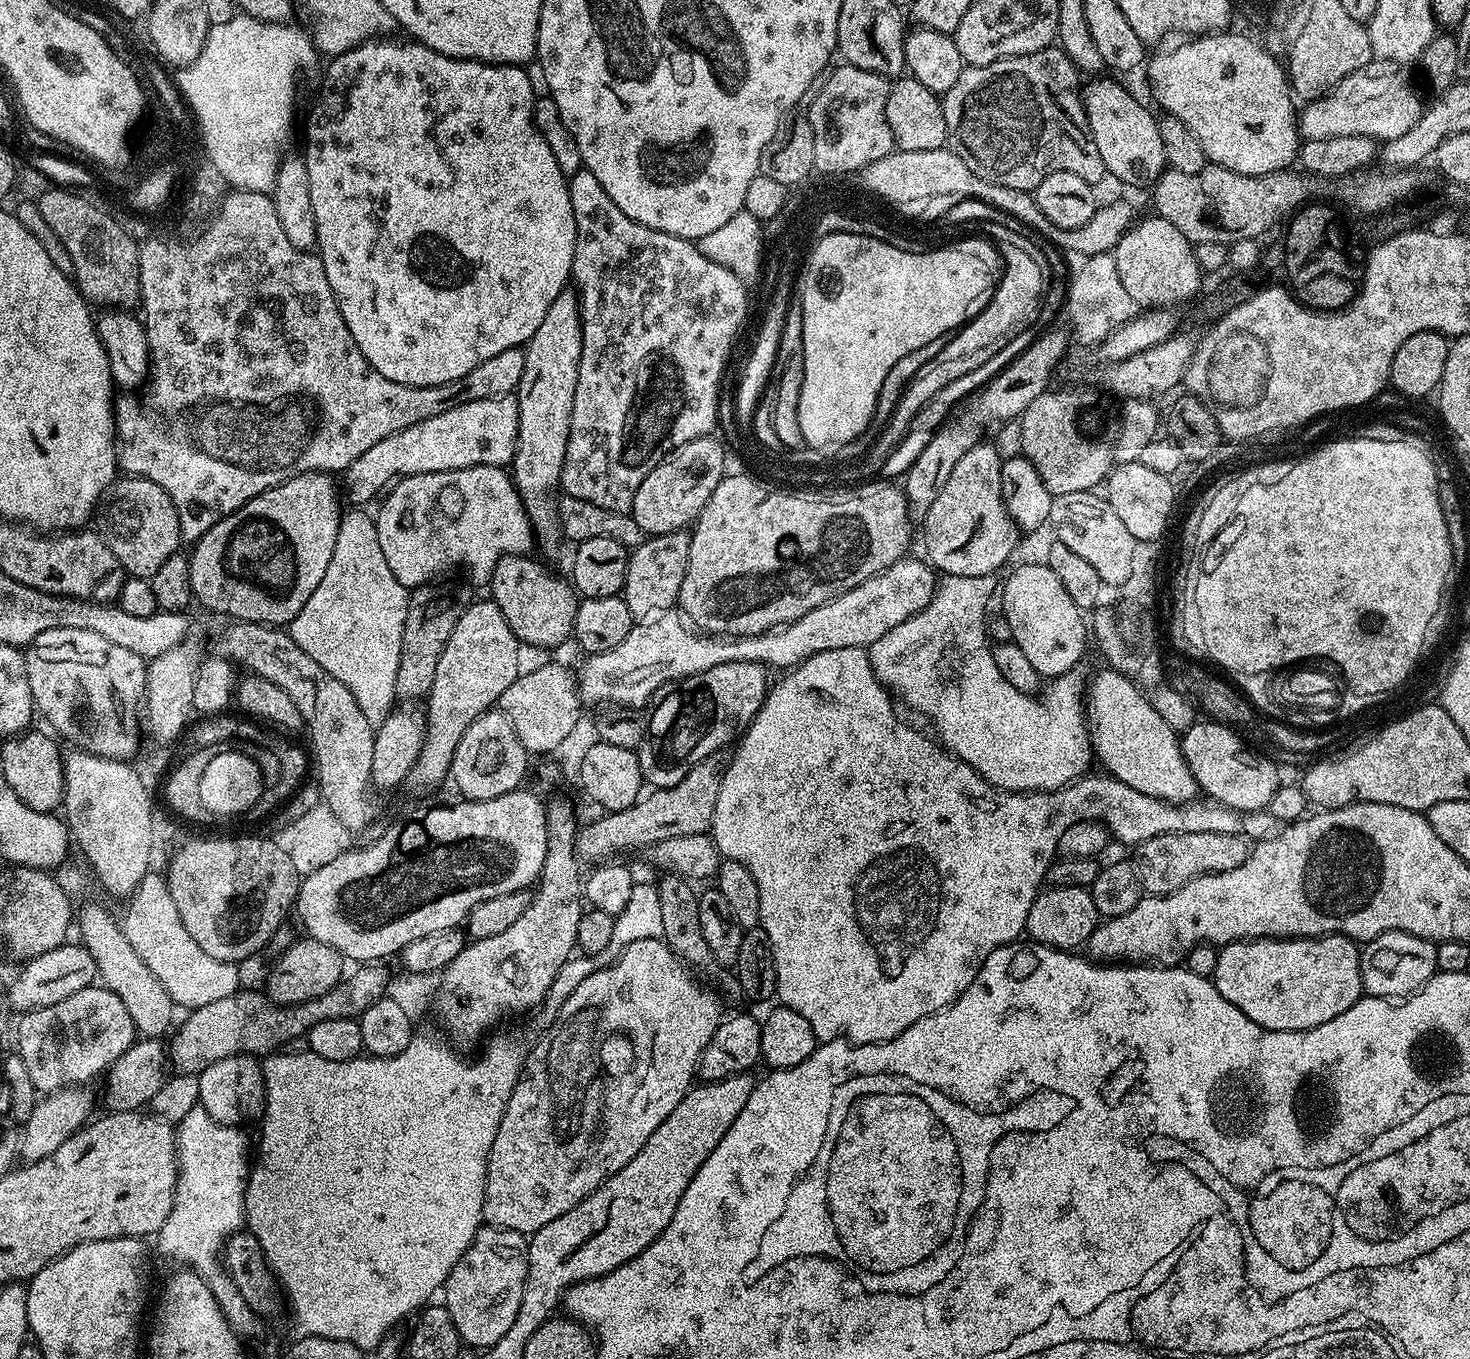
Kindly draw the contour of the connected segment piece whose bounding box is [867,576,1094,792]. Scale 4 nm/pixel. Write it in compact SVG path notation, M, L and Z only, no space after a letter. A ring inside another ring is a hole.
M944 576L936 585L936 592L932 595L932 601L922 611L910 618L906 618L906 622L894 626L886 634L882 634L882 638L878 638L878 642L870 645L867 649L868 660L872 664L874 674L880 679L881 684L885 688L895 693L897 697L900 695L914 711L921 712L924 716L929 716L936 723L937 733L935 732L935 735L938 737L939 743L943 744L953 756L959 756L960 760L970 765L975 772L982 774L982 778L989 780L995 788L1005 788L1007 792L1052 792L1056 788L1072 783L1073 780L1080 779L1091 769L1088 767L1091 766L1092 760L1094 764L1092 737L1086 719L1086 680L1083 680L1078 674L1079 671L1076 670L1055 677L1049 683L1052 685L1049 688L1047 685L1043 689L1044 704L1042 701L1036 700L1040 698L1035 695L1019 692L1014 686L1010 686L1010 682L1006 682L1002 670L996 668L996 663L992 657L990 641L986 631L986 617L982 607L986 595L984 584L985 581L980 578Z

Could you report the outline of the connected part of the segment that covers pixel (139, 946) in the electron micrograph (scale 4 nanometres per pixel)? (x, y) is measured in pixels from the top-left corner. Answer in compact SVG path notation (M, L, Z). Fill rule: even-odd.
M156 870L149 871L131 892L127 903L128 909L122 917L124 934L135 953L150 968L150 972L157 976L171 997L179 997L180 992L184 1000L203 1002L226 998L241 987L240 972L236 969L239 967L233 961L210 958L210 954L206 954L206 950L202 950L202 946L190 938L186 926L182 926L178 906L174 906L174 898L170 898L168 881L161 873L159 876Z

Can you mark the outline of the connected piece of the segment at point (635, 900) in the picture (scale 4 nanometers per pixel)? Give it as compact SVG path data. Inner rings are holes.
M633 883L630 890L630 899L626 901L626 910L622 910L614 917L614 934L610 938L610 946L606 946L606 950L599 952L597 956L585 958L583 955L573 955L562 966L562 970L558 970L558 974L554 974L554 982L550 986L550 990L544 996L544 1003L539 1005L541 1025L547 1026L555 1020L558 1010L566 1002L566 998L570 998L570 994L574 994L574 990L578 986L578 982L582 982L586 978L590 978L590 974L594 974L600 968L605 968L611 964L613 960L619 956L620 951L627 944L642 938L654 938L655 940L663 937L662 930L662 909L658 903L658 890L656 884L640 884Z

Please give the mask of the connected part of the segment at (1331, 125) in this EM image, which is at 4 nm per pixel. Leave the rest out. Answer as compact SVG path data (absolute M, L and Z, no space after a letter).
M1373 58L1366 66L1354 70L1340 85L1320 100L1309 100L1298 116L1300 135L1304 140L1314 138L1346 138L1346 134L1362 134L1383 142L1402 138L1423 114L1425 101L1420 101L1412 85L1409 69L1393 60Z

